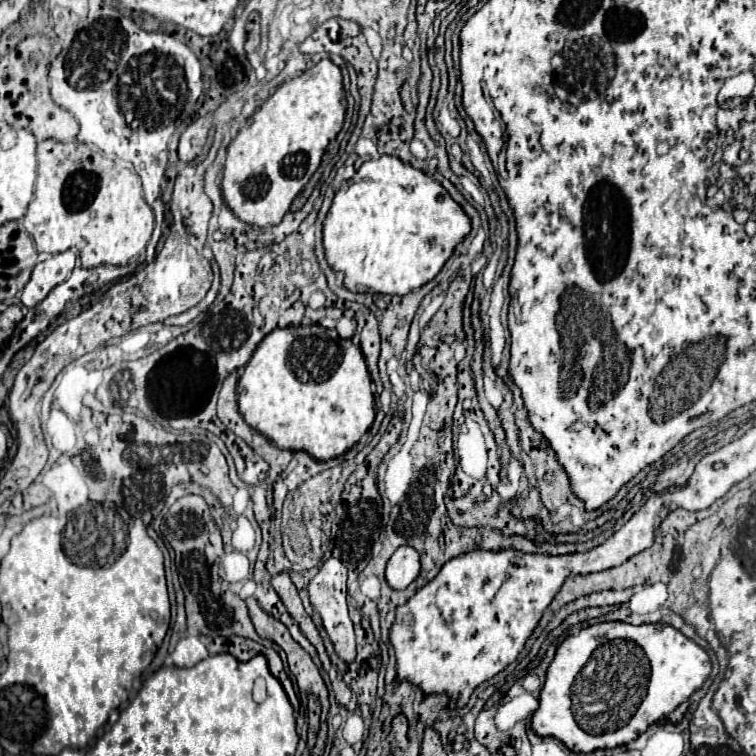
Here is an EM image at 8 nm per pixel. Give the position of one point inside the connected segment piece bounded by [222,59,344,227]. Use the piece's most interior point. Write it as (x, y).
(273, 156)

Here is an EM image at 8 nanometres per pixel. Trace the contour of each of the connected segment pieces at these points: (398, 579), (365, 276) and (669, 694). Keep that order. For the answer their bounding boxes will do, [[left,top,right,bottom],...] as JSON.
[[384,545,420,589],[322,155,470,295],[530,621,712,753]]

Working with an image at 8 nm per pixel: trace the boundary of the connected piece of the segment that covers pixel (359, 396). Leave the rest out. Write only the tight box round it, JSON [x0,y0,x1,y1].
[236,325,376,461]

